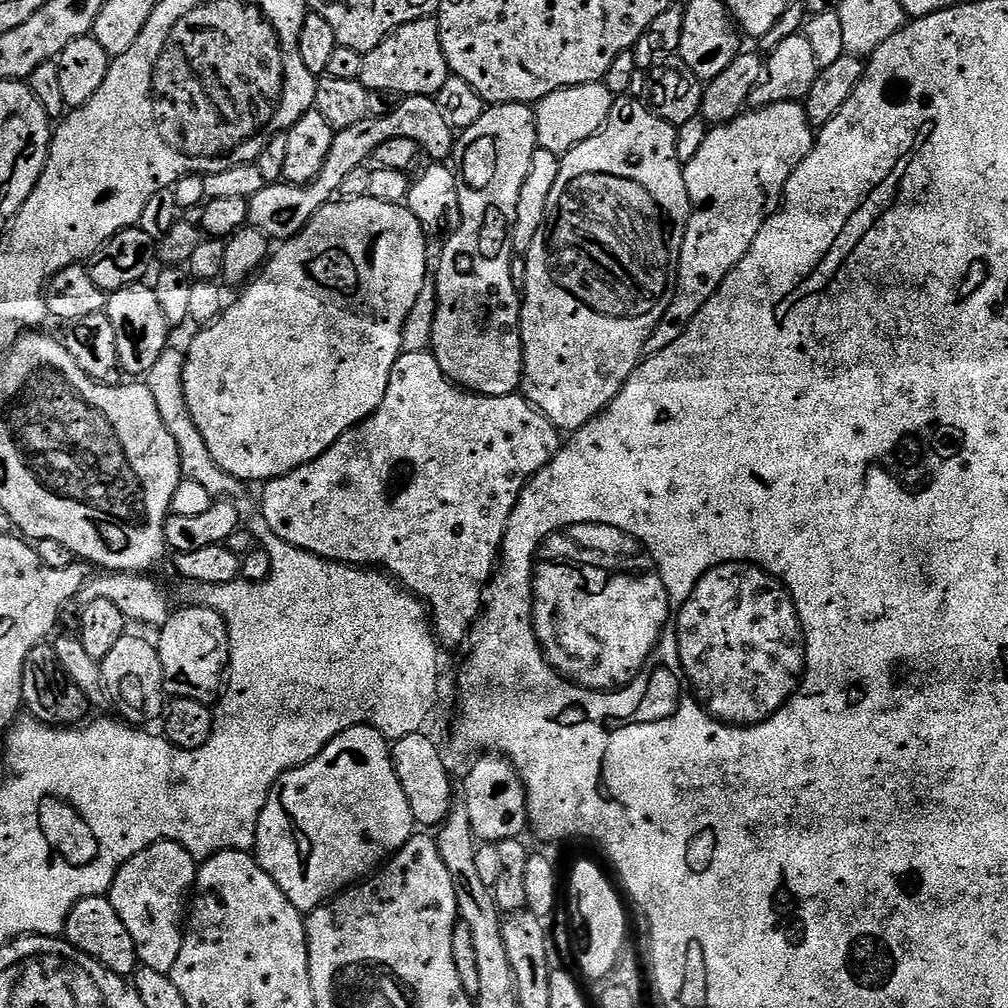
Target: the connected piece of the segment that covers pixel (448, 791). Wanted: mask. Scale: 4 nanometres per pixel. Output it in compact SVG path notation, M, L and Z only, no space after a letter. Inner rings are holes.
M421 730L414 734L406 734L406 738L395 741L391 745L392 761L396 767L398 778L402 782L402 790L406 790L406 802L410 802L410 814L421 829L436 830L444 823L454 807L452 801L452 776L444 765L444 756L440 748Z

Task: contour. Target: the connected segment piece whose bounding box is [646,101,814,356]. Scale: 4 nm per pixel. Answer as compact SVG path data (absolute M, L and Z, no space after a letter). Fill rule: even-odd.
M778 102L765 108L752 108L730 123L713 127L709 131L698 154L694 154L694 158L690 158L690 162L684 165L686 190L695 211L688 220L688 229L682 242L676 293L666 314L662 314L662 318L652 329L646 349L648 356L666 350L670 342L678 342L678 338L686 334L698 310L702 310L702 306L706 306L706 302L714 298L725 278L736 269L738 262L742 262L742 258L746 258L750 246L754 246L754 238L758 238L768 217L778 211L790 174L794 174L796 167L803 162L806 154L812 152L813 147L814 125L808 120L808 114L800 102Z

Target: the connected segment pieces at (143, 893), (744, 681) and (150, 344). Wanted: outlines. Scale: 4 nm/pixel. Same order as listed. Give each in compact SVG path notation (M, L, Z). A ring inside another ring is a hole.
M159 840L146 850L134 854L134 858L130 858L116 871L110 899L114 910L118 910L118 918L122 918L122 926L126 926L126 930L130 930L130 938L134 938L136 953L143 967L171 973L174 962L178 962L178 950L182 950L184 941L186 905L196 886L197 871L196 857L174 840Z
M740 556L740 560L720 560L720 566L708 564L704 568L704 577L698 582L698 586L690 594L685 604L679 604L676 596L668 596L668 620L660 624L658 644L676 644L676 664L680 667L680 684L682 690L686 690L686 698L712 720L712 724L720 724L720 728L729 728L732 732L752 732L752 728L764 728L764 724L772 724L776 716L780 716L782 706L788 703L801 680L804 679L804 663L806 662L806 638L808 636L808 624L804 624L804 612L800 612L800 603L796 600L796 592L792 592L792 584L780 576L780 572L772 572L768 564L760 564L760 560L747 560Z
M147 283L131 284L108 296L106 315L110 318L110 326L114 326L114 342L118 346L118 362L129 377L144 378L148 371L162 358L162 354L170 347L168 331L170 325L166 314L162 314L162 306L158 306L158 294L155 287Z

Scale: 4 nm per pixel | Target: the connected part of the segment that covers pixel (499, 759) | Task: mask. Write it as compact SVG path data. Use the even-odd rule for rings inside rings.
M484 754L468 772L464 780L464 800L462 806L470 818L477 841L498 845L503 840L523 837L529 827L528 795L522 778L506 757L499 754Z

